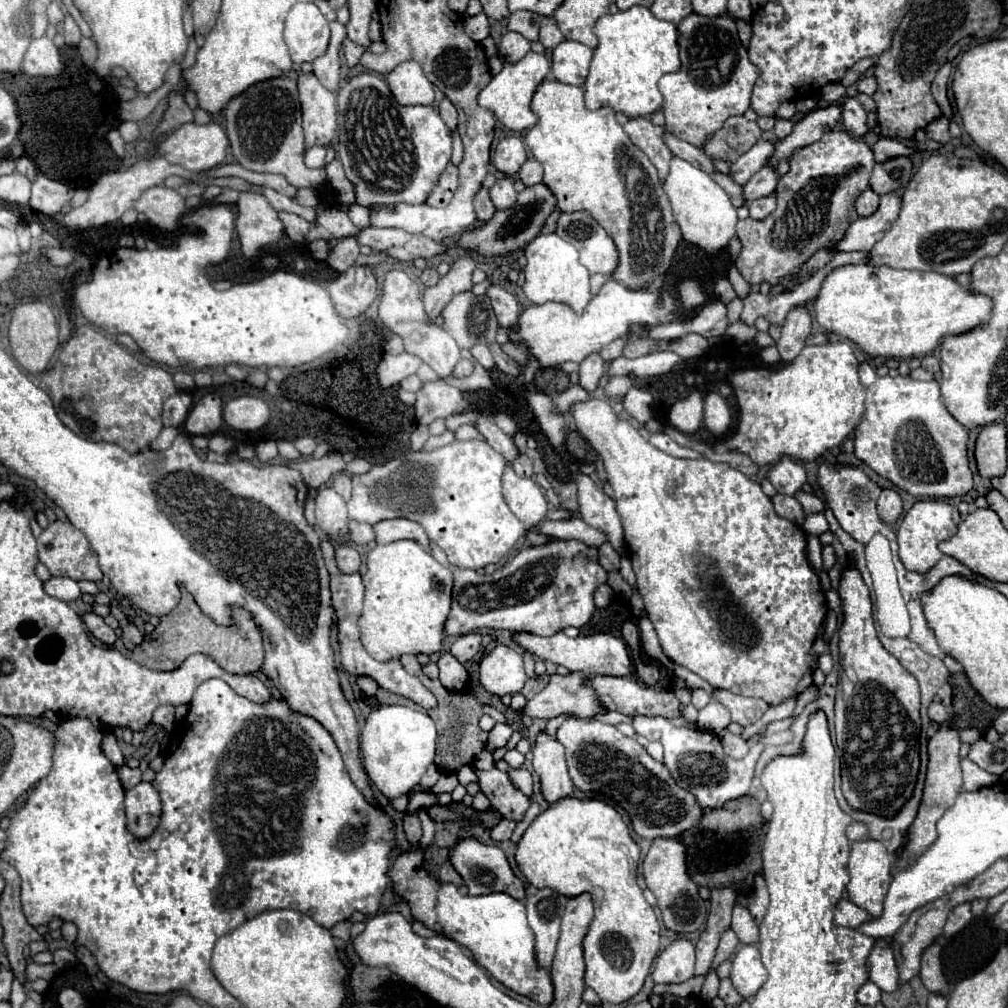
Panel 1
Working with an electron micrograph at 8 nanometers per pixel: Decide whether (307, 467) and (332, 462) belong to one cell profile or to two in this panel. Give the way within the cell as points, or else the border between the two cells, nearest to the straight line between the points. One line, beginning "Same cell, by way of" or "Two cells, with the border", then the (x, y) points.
Same cell, by way of (320, 464)

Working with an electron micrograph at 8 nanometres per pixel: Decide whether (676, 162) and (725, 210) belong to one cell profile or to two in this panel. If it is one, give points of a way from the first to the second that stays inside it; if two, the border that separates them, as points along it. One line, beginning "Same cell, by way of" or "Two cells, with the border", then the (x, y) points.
Same cell, by way of (711, 199)

